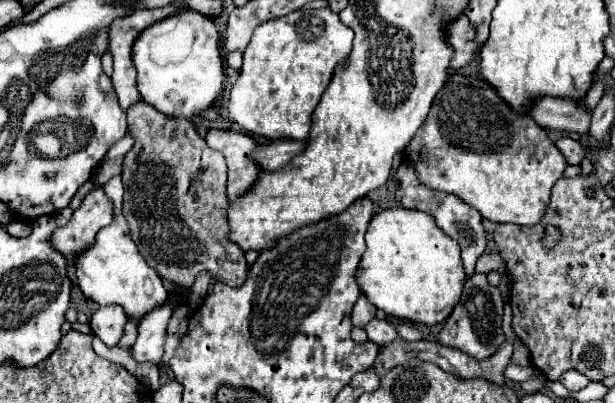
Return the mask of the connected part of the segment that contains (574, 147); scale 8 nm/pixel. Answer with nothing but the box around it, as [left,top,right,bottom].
[556,136,584,164]

